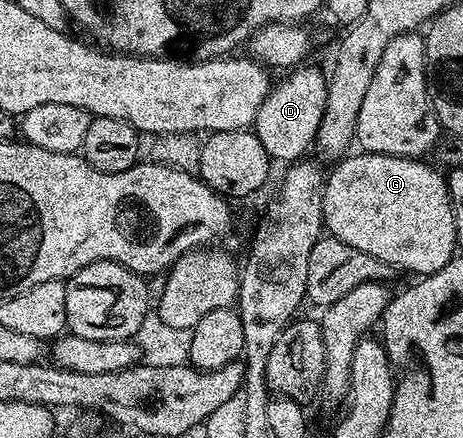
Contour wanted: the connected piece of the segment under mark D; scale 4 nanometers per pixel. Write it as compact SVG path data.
M305 66L292 68L286 74L289 76L278 87L276 84L270 90L263 105L259 105L259 113L253 119L252 130L259 137L259 141L263 141L263 149L267 149L270 160L300 160L304 156L301 154L316 144L319 121L327 105L329 80L324 70L321 72L317 67Z

